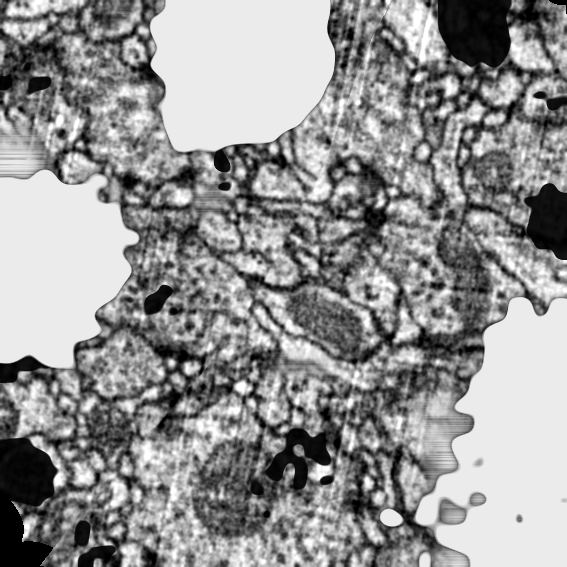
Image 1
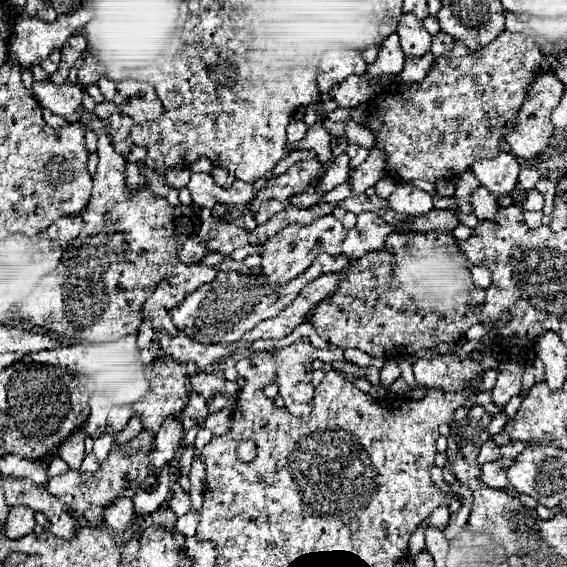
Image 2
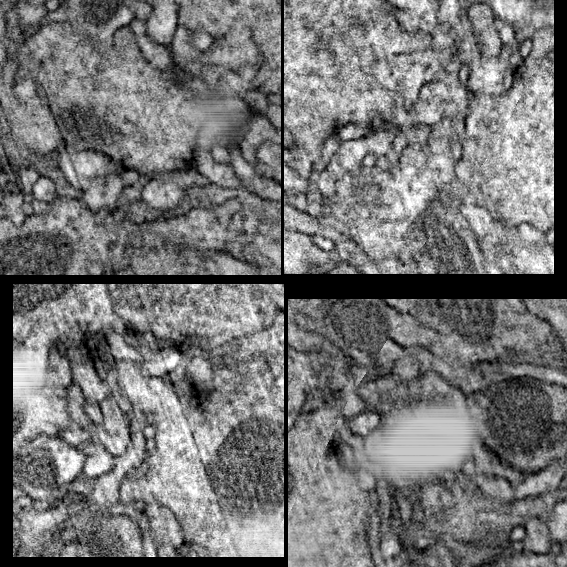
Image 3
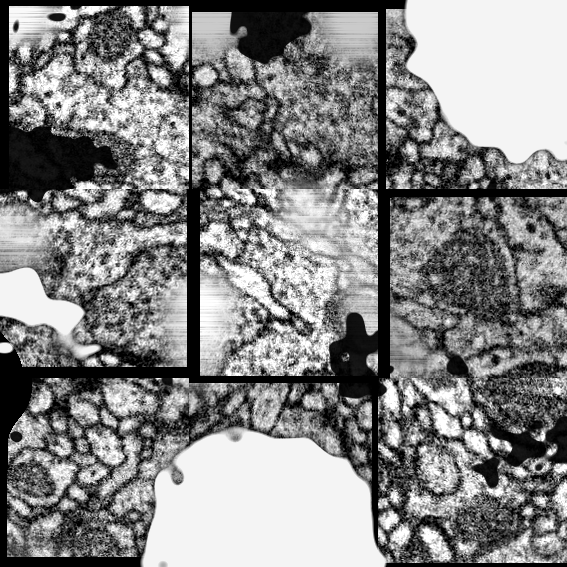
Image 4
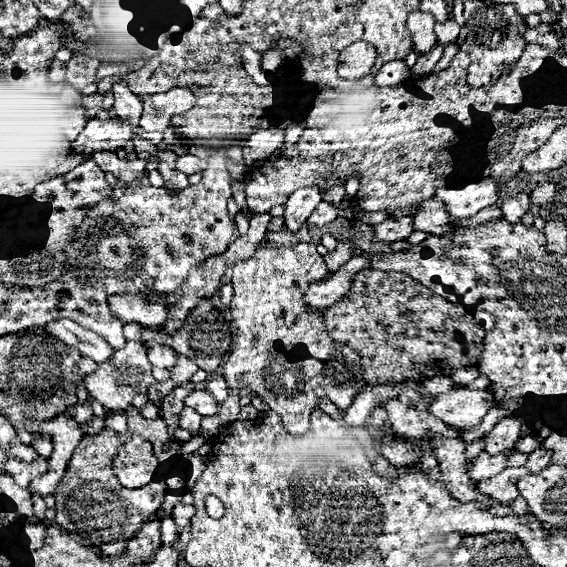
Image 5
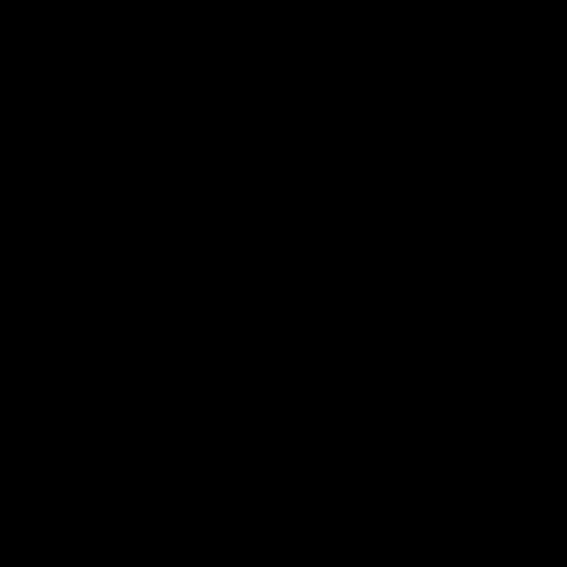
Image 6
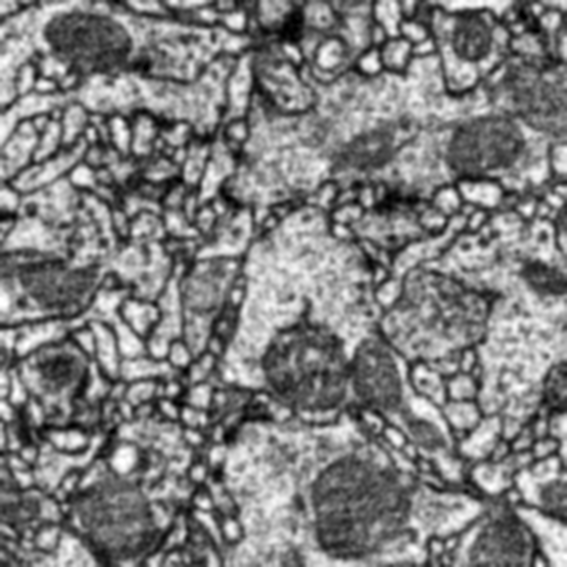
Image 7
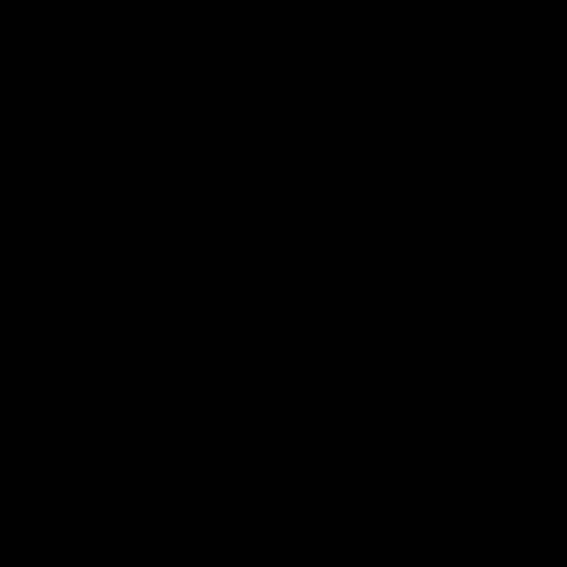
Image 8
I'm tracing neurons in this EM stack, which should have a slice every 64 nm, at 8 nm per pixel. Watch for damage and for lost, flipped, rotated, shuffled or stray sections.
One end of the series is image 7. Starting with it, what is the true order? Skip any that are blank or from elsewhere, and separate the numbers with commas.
7, 5, 4, 3, 2, 1

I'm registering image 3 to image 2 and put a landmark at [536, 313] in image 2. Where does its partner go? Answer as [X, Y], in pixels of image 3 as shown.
[55, 302]

